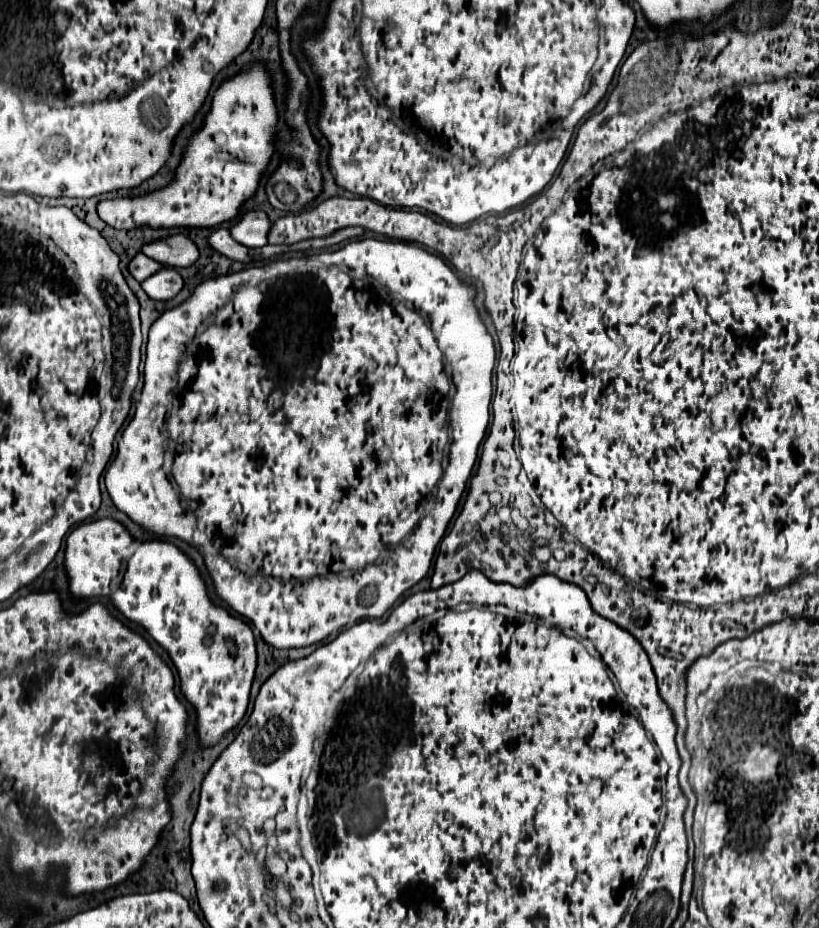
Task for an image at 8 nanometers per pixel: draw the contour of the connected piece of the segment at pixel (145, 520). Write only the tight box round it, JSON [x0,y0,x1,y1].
[105,238,493,650]

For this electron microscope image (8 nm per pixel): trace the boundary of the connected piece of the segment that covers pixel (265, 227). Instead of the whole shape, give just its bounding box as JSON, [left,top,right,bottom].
[231,210,271,248]

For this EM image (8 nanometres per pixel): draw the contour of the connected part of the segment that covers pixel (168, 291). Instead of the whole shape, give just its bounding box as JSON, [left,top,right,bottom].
[141,268,183,300]

